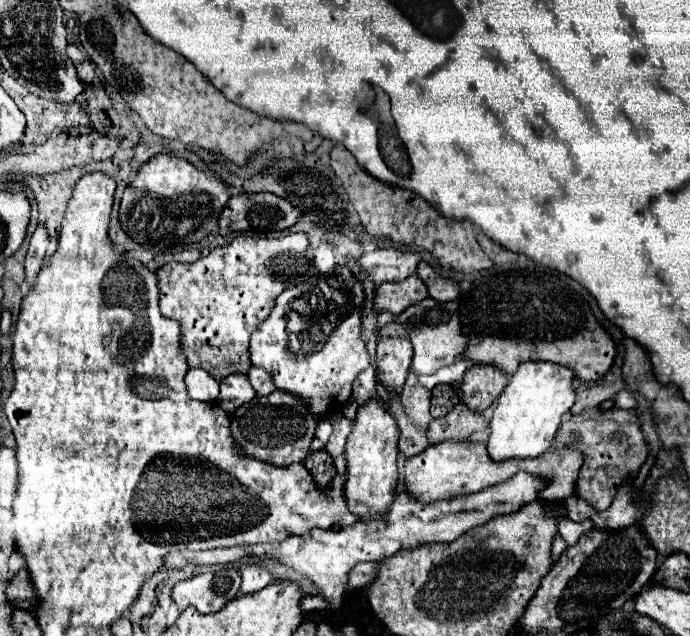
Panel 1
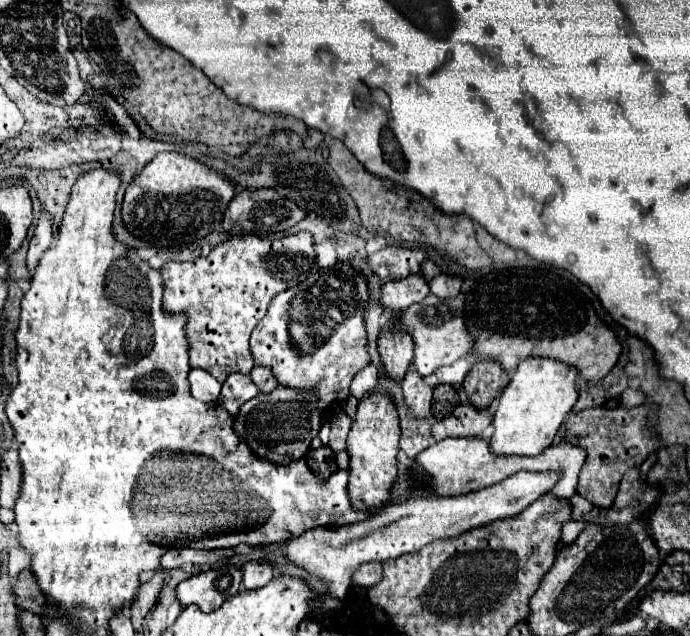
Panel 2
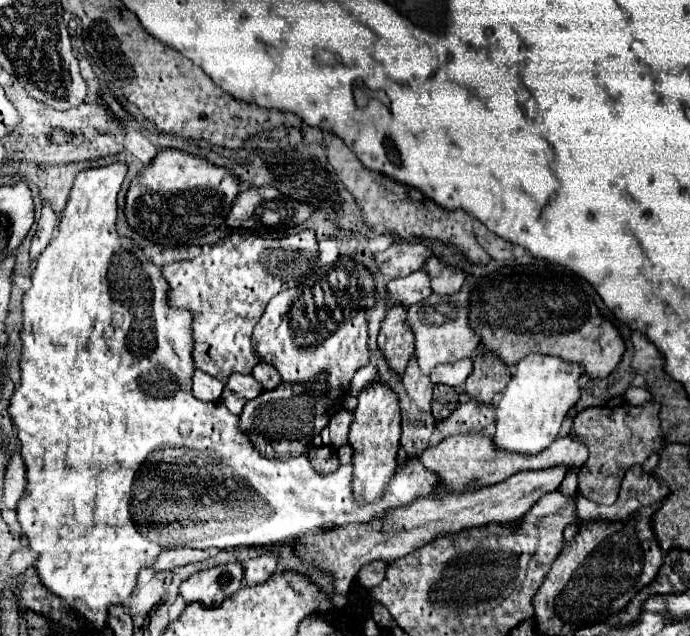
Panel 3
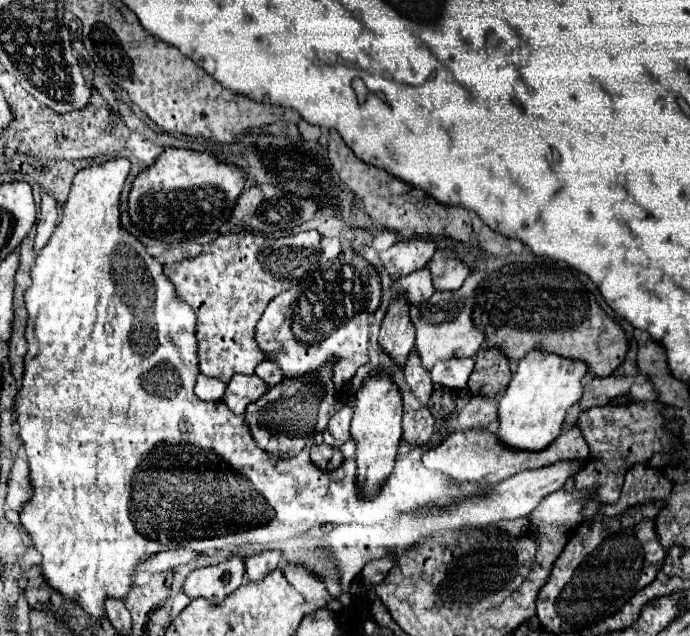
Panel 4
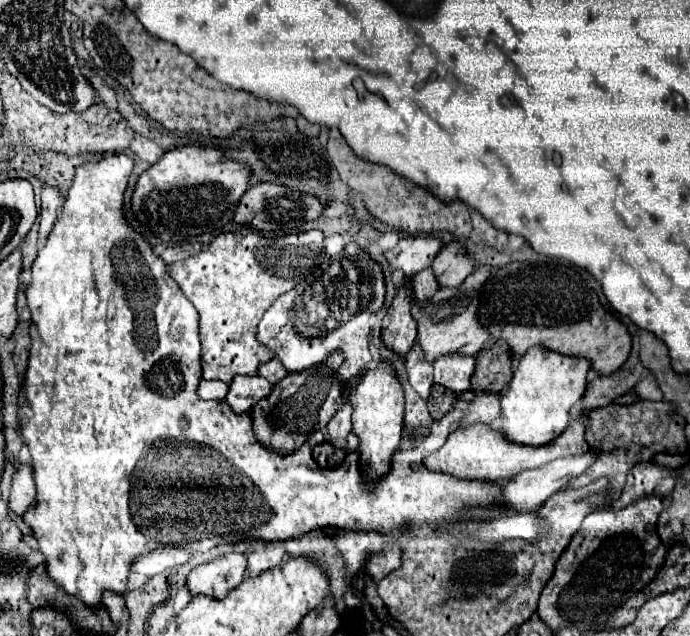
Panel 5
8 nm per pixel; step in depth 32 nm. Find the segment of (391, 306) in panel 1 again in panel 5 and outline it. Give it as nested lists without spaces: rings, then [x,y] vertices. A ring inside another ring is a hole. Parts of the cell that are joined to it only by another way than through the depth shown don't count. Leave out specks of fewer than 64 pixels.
[[[426,268],[424,272],[418,272],[412,276],[412,288],[416,288],[416,300],[424,302],[428,298],[432,298],[438,292],[438,282],[434,276],[432,268]]]

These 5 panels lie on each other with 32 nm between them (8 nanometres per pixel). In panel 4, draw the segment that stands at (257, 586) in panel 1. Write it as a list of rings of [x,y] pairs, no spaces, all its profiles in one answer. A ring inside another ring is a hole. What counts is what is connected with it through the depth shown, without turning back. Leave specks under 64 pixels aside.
[[[266,550],[262,554],[250,556],[246,560],[246,574],[250,580],[260,580],[264,574],[272,572],[280,562],[282,550]]]

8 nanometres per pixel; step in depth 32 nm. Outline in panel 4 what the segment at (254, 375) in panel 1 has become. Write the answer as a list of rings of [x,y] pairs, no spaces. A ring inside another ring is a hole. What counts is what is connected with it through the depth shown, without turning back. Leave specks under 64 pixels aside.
[[[266,360],[266,362],[258,364],[256,366],[256,376],[260,376],[262,380],[266,380],[270,386],[276,386],[284,378],[280,366],[274,360]]]

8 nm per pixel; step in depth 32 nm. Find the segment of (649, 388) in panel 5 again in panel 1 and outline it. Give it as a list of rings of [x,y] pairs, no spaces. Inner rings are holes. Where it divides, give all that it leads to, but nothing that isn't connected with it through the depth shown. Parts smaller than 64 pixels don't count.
[[[622,390],[618,396],[616,396],[616,406],[618,408],[634,408],[636,406],[636,396],[632,394],[632,390]]]

